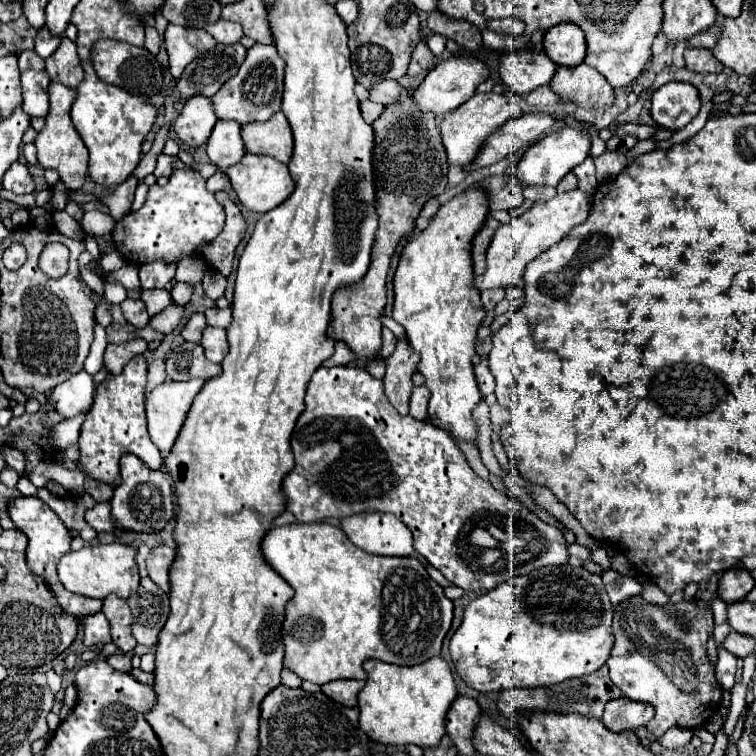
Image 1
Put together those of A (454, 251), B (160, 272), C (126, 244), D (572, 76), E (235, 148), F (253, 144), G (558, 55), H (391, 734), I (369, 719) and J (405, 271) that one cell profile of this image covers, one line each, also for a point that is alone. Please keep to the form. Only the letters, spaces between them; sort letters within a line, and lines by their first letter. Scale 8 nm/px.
A J
B
C
D
E
F
G
H I

